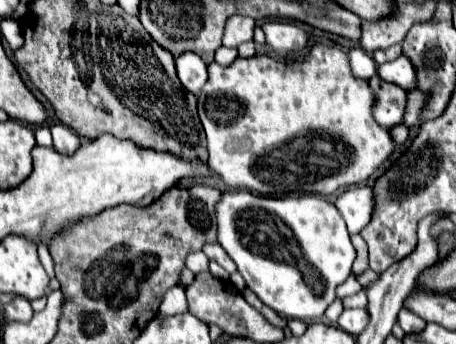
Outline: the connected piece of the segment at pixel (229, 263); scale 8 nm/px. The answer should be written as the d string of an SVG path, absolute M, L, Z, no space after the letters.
M206 243L206 245L202 247L202 251L208 255L208 259L216 261L218 265L222 265L228 273L234 273L234 271L236 271L234 261L228 257L228 253L224 253L224 249L222 249L218 243Z

